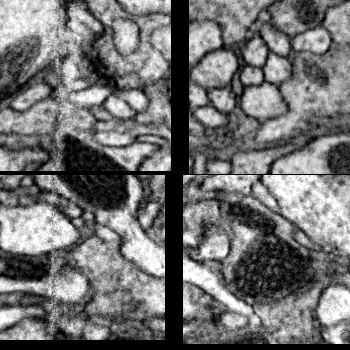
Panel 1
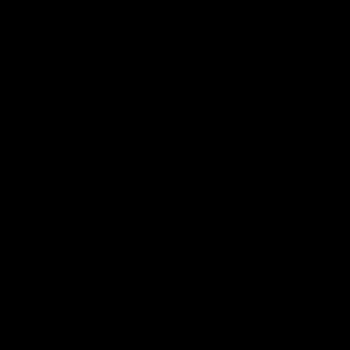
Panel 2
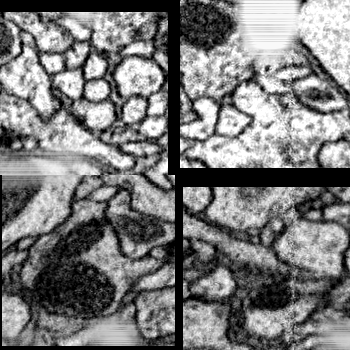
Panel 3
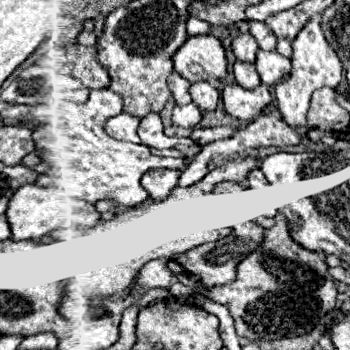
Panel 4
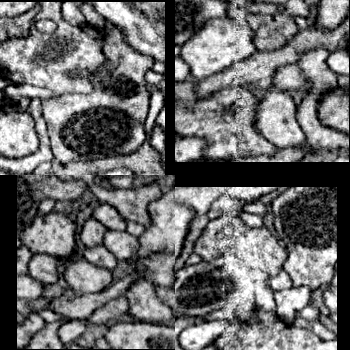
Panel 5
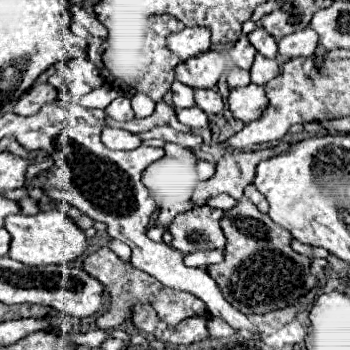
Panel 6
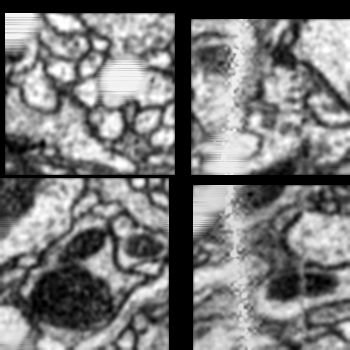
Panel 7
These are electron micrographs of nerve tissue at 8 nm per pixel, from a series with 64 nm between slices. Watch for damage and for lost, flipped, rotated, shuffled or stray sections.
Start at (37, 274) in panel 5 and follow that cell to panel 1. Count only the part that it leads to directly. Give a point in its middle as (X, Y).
(222, 100)

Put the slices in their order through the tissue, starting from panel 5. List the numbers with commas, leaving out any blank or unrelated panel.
5, 4, 3, 7, 6, 1

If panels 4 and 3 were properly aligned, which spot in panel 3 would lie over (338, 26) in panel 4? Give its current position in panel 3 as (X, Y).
(0, 42)

